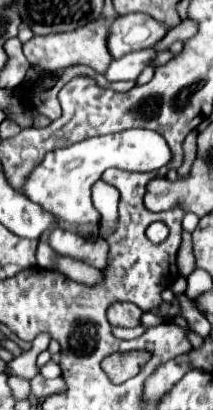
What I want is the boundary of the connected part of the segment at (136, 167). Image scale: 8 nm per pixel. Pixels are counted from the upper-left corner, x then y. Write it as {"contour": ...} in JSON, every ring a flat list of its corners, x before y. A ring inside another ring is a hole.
{"contour":[[126,129,122,133,112,133,112,135,102,135,102,137,90,137,86,141,74,143,64,149,56,149,46,153,40,165,26,177,26,183,22,185,22,195,26,195,30,201,38,203,44,211,52,213,56,223,54,227,48,227,36,250,36,262,42,269,52,269,56,271,56,259,62,257,58,251,54,251,48,245,48,237,54,229,64,229,74,235,80,235,80,225,86,223,100,223,100,215,92,205,90,199,90,187,100,179,100,175,110,169,126,169,126,171,154,171,160,169,170,161,172,153,170,147,166,145,164,137,158,135,156,131,150,129]]}

